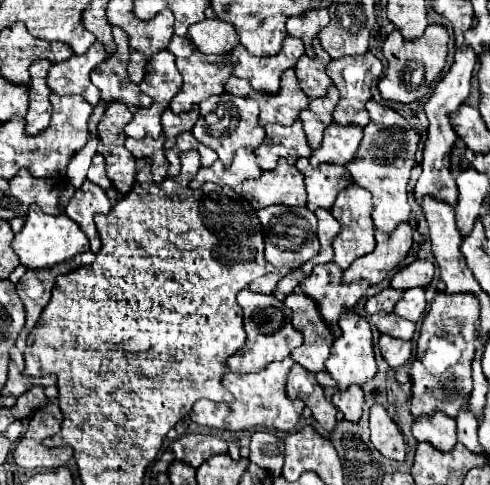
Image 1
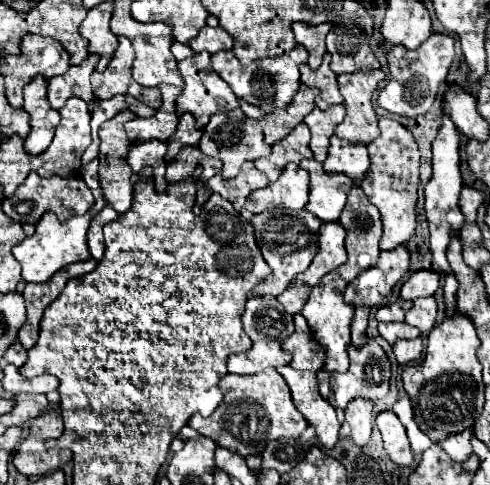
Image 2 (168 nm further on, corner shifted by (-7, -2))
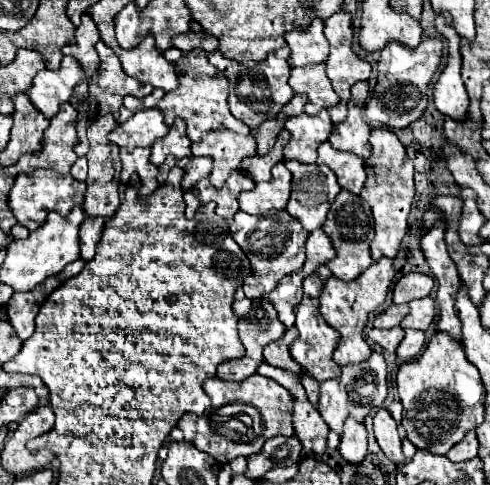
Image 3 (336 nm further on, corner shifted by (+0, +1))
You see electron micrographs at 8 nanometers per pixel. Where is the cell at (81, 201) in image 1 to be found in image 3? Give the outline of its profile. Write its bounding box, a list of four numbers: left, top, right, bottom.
[79,219,105,261]

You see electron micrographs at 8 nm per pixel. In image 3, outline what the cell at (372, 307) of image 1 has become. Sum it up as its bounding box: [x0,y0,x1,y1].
[373,305,409,329]

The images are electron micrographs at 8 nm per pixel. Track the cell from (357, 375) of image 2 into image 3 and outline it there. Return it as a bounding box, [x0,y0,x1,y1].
[317,353,387,437]

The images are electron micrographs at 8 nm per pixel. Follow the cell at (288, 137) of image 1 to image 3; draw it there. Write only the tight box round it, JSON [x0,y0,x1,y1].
[239,131,291,183]

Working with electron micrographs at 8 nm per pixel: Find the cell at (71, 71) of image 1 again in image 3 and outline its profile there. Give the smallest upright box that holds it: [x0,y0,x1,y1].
[27,57,85,119]

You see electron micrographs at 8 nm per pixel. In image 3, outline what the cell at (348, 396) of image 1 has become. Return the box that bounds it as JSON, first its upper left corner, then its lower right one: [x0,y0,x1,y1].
[339,419,367,465]

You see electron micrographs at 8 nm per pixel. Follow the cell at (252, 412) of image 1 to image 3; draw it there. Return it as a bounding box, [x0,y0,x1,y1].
[177,373,293,463]

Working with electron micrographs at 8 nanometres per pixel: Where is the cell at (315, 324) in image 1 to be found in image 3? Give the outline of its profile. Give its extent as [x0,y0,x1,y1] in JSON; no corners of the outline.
[263,327,301,373]

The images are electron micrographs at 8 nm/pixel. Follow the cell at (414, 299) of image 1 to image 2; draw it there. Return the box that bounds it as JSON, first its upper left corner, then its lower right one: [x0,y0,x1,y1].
[406,296,436,334]

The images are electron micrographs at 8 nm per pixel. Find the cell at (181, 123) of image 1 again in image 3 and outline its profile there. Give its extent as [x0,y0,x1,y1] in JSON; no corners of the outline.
[151,119,191,167]

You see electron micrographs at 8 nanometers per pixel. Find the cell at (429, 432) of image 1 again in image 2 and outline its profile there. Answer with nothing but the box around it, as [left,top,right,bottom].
[440,430,472,462]

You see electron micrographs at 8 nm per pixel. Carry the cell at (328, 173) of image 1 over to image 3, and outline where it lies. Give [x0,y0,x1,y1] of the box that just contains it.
[285,161,341,233]

